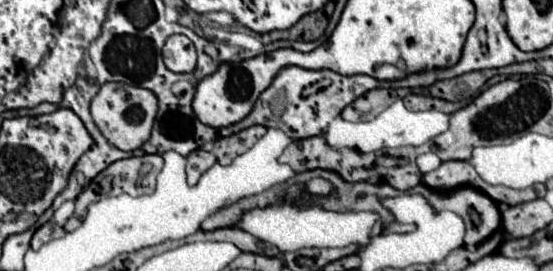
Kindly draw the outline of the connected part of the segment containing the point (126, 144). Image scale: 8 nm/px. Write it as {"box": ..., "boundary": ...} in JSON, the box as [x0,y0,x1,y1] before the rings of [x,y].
{"box":[91,83,157,151],"boundary":[[[105,83],[91,101],[91,115],[103,137],[121,151],[135,151],[149,141],[157,113],[157,97],[141,87]]]}

